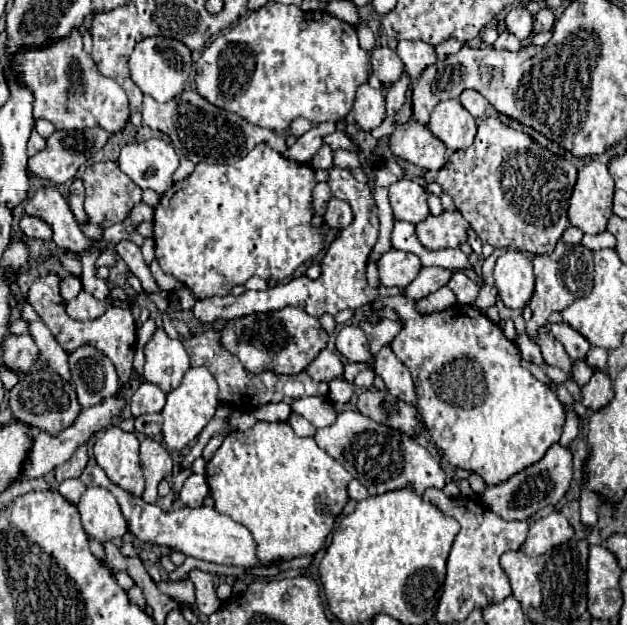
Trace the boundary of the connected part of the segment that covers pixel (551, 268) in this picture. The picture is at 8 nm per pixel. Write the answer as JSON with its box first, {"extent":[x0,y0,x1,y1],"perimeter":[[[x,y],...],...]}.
{"extent":[526,240,594,340],"perimeter":[[[562,240],[556,244],[556,250],[552,254],[544,256],[534,256],[534,276],[536,276],[536,288],[530,298],[530,308],[532,308],[532,320],[526,326],[526,332],[530,334],[532,340],[536,340],[536,330],[546,324],[548,316],[552,312],[562,312],[568,308],[574,300],[584,298],[592,292],[592,272],[594,272],[594,262],[592,262],[592,252],[584,248],[582,244],[564,244]]]}

